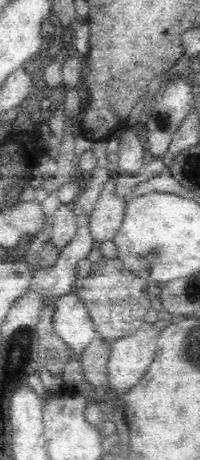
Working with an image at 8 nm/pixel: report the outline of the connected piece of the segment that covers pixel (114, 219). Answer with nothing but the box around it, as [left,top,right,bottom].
[88,179,128,243]

